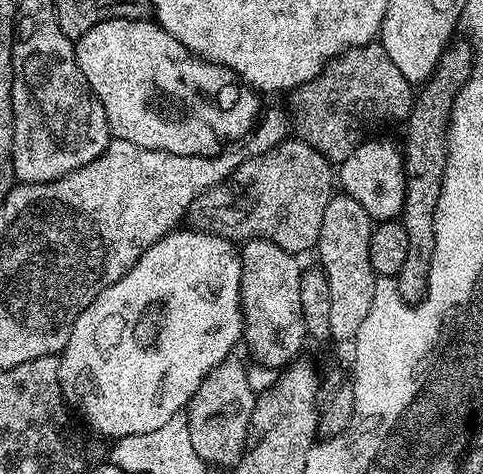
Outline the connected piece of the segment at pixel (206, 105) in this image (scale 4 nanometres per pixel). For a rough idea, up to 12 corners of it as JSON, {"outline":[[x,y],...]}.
{"outline":[[158,24],[78,38],[110,136],[141,123],[177,151],[241,131],[249,91]]}

